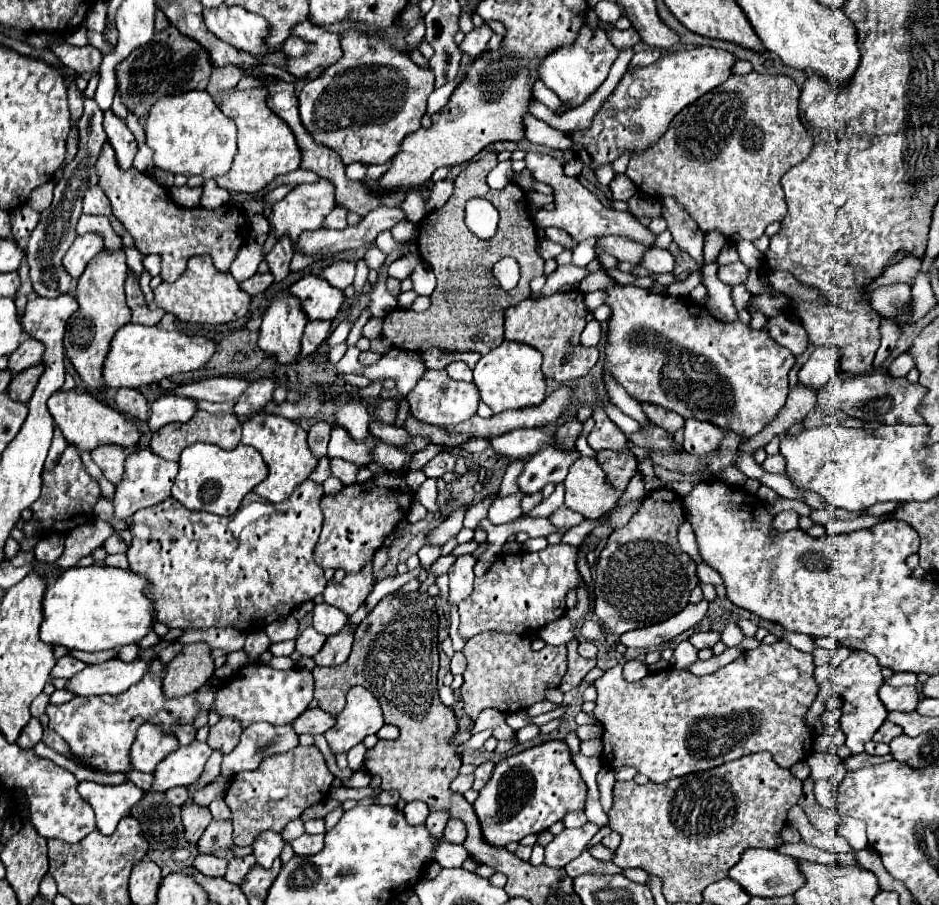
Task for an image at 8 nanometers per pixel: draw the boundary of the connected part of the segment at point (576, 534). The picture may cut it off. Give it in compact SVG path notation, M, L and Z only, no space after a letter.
M583 521L581 525L577 525L577 527L573 527L569 533L565 533L561 543L569 543L569 545L579 547L583 543L583 539L585 539L597 525L601 525L601 523L603 523L603 521Z

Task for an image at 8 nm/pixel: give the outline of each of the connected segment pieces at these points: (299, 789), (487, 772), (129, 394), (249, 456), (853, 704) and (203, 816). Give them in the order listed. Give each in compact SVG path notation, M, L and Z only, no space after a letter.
M301 745L295 747L293 751L267 757L259 765L259 769L255 769L255 771L243 771L243 773L233 775L231 787L225 795L225 803L233 813L233 841L235 841L235 845L239 845L239 847L253 845L253 839L261 831L267 831L267 829L281 833L285 829L285 825L289 821L297 819L307 807L327 799L333 779L335 779L335 775L327 769L327 763L325 763L325 757L321 755L321 751L317 747L301 747Z
M487 761L487 763L483 763L483 765L479 765L477 769L475 769L475 783L473 783L473 789L475 791L481 791L483 787L485 787L485 783L491 779L491 775L493 775L493 767L495 767L495 763L491 763L491 761Z
M119 389L115 395L117 409L133 419L147 419L149 417L149 403L139 389Z
M195 443L183 449L179 459L179 473L173 485L173 499L191 511L217 513L221 517L231 517L237 513L243 497L253 491L267 477L267 465L255 447L239 443L237 449L225 451L217 445Z
M853 651L837 669L833 672L831 665L823 665L823 667L815 667L815 681L819 685L823 685L825 681L829 681L829 677L837 689L841 689L843 693L843 717L841 717L841 729L847 735L845 745L851 749L851 753L861 753L865 749L865 743L871 741L871 737L875 735L875 731L885 723L887 719L887 709L883 707L881 699L879 699L879 687L885 683L883 675L881 675L881 667L877 663L877 657L869 655L867 651Z
M195 801L183 805L181 817L183 817L183 825L185 825L185 837L189 843L197 843L199 837L203 835L203 831L207 829L207 825L211 823L209 807L197 805Z

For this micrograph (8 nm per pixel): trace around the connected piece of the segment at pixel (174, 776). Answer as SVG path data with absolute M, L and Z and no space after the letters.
M193 741L189 747L179 747L157 765L151 791L165 793L171 787L189 787L197 783L211 753L213 749L201 741Z

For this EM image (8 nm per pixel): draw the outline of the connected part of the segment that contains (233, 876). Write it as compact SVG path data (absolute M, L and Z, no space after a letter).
M247 855L247 857L233 857L229 861L229 869L225 873L225 881L229 883L235 883L235 885L241 885L245 875L249 873L249 869L255 865L257 861L253 859L253 855Z

